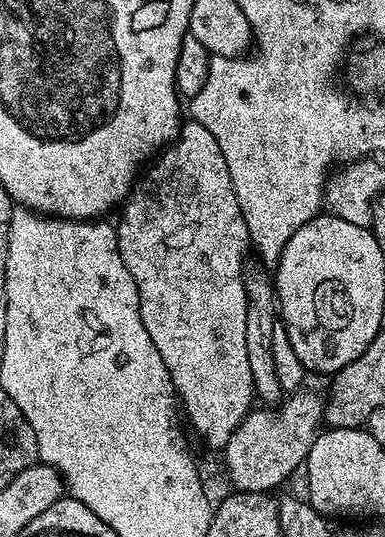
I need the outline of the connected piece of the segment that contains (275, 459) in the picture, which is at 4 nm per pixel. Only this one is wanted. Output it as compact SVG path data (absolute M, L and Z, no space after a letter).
M307 388L291 393L277 408L251 409L245 420L232 432L224 448L226 470L235 491L277 491L281 482L286 482L294 473L299 473L315 438L324 426L324 398Z

